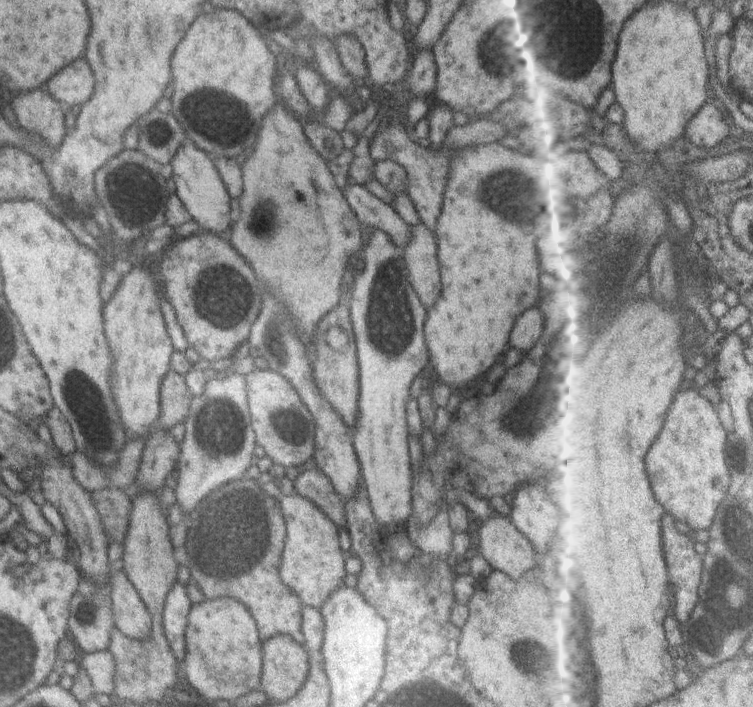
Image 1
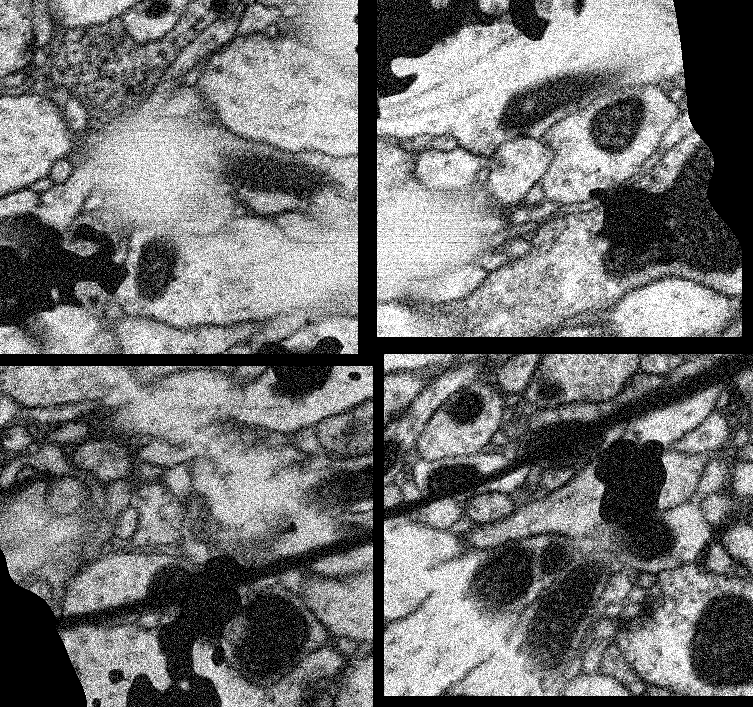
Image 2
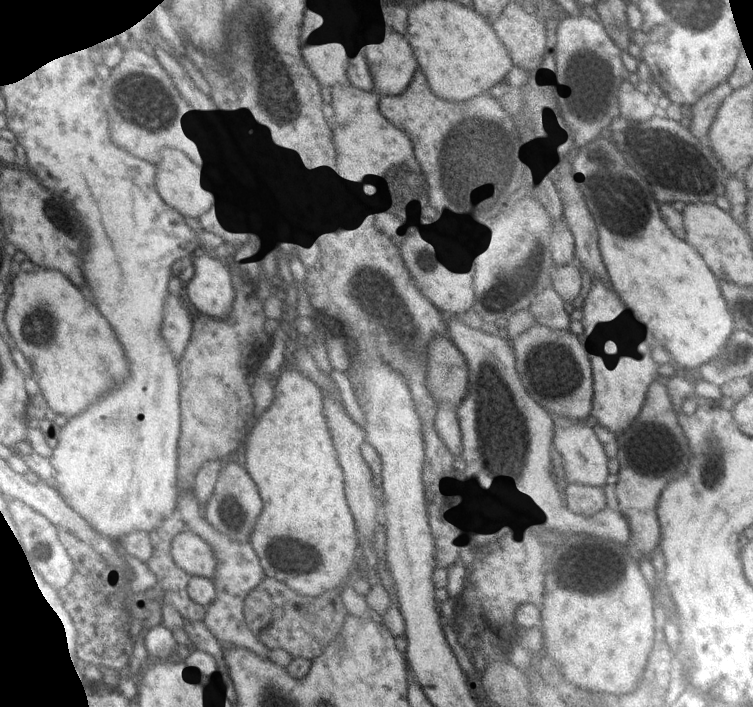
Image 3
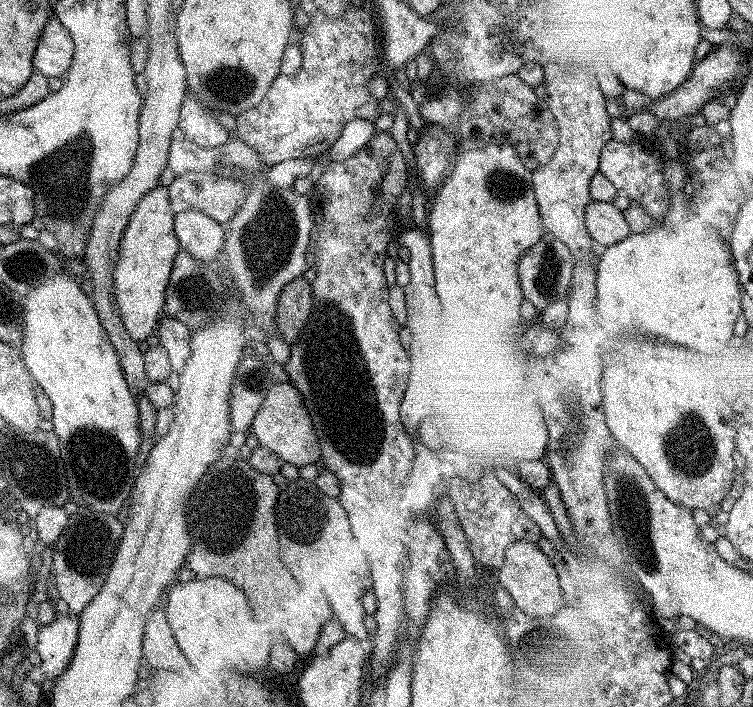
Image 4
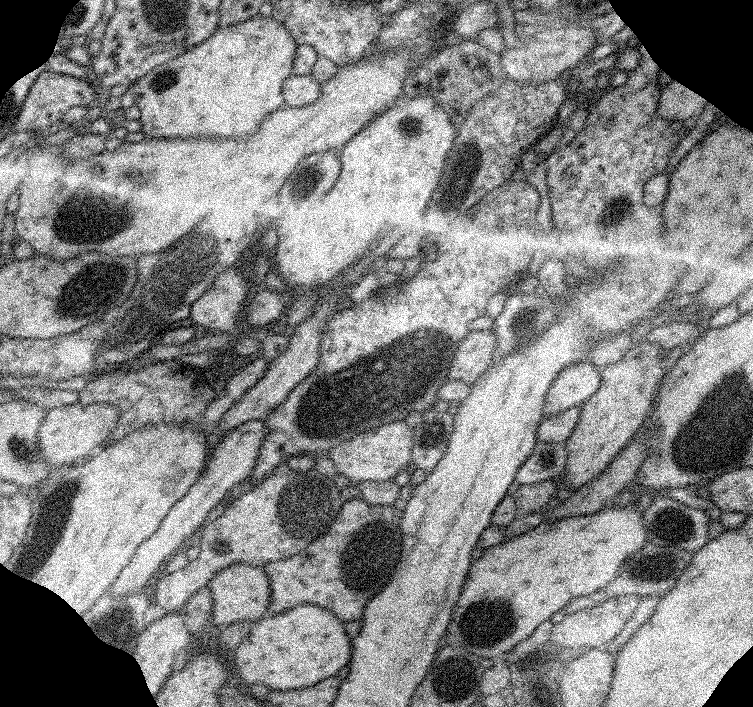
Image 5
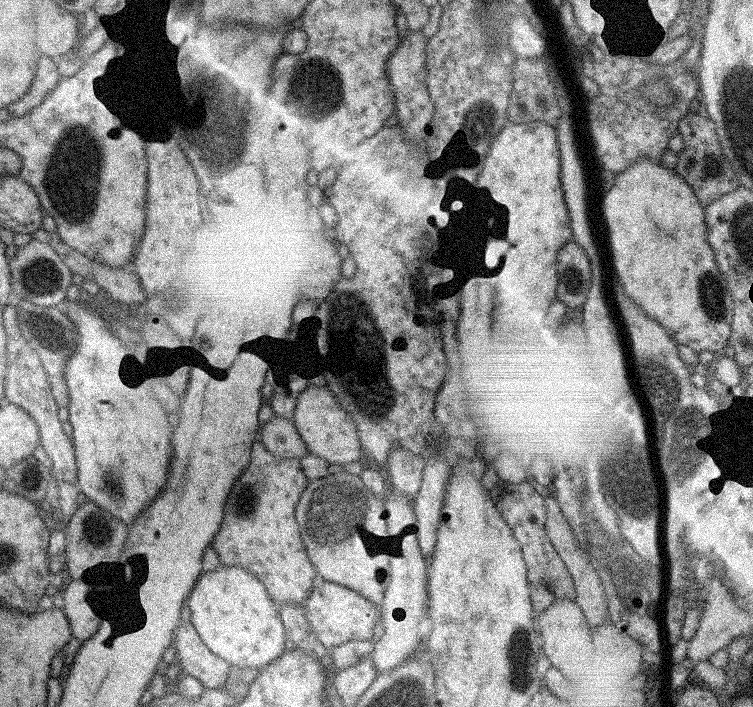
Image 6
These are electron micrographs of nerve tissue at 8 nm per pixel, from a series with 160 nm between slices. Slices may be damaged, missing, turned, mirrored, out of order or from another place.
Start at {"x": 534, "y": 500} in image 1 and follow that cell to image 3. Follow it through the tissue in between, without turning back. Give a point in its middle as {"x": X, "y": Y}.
{"x": 209, "y": 291}

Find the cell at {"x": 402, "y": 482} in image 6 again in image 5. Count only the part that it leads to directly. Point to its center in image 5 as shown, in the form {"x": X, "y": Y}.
{"x": 232, "y": 458}

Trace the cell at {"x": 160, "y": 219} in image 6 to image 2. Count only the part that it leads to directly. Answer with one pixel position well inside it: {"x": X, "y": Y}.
{"x": 389, "y": 582}

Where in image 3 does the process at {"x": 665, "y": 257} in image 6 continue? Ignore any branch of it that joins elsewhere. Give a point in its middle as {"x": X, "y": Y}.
{"x": 114, "y": 464}

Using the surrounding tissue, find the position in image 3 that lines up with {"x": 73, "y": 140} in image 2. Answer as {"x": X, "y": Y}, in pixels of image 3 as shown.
{"x": 173, "y": 639}

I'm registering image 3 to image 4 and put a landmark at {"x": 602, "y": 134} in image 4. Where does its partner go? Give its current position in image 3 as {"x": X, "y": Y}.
{"x": 213, "y": 635}

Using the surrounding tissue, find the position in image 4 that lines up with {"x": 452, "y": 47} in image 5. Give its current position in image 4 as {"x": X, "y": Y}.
{"x": 532, "y": 92}

